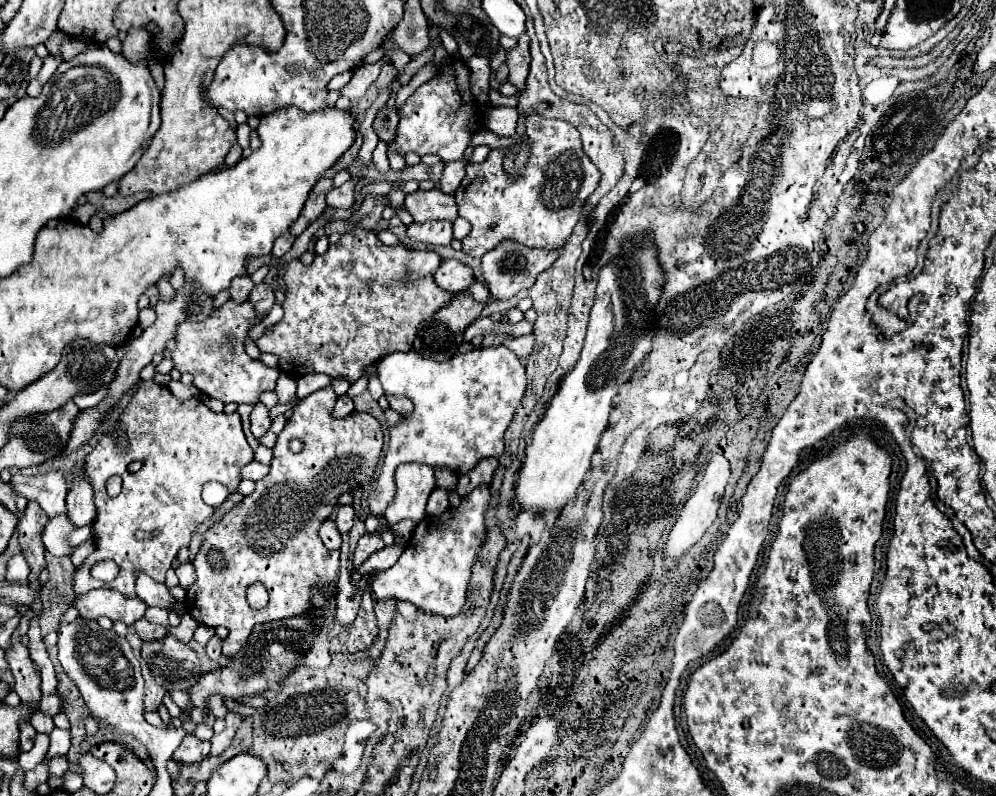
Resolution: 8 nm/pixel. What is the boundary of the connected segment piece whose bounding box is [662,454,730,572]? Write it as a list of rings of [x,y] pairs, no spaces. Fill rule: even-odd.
[[[714,454],[708,462],[708,468],[710,472],[710,478],[702,478],[700,484],[696,486],[694,494],[686,500],[686,504],[680,508],[680,514],[676,518],[676,524],[672,526],[670,534],[668,534],[668,540],[664,544],[664,552],[662,552],[662,562],[664,562],[664,570],[666,572],[672,572],[676,570],[680,558],[688,552],[688,548],[692,548],[702,536],[704,532],[710,528],[710,524],[716,520],[716,512],[718,512],[718,506],[720,506],[720,500],[724,496],[724,488],[726,488],[726,482],[730,478],[730,464],[728,460],[722,456],[722,454]]]

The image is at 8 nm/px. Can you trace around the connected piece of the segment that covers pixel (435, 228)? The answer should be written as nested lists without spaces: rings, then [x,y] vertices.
[[[430,220],[424,224],[410,224],[408,236],[412,240],[424,242],[424,244],[442,244],[448,246],[452,242],[452,222],[448,220]]]

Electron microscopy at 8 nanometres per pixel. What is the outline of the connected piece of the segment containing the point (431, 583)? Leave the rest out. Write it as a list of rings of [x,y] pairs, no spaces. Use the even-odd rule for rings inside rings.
[[[478,486],[464,496],[460,506],[452,512],[448,510],[448,514],[440,518],[426,516],[418,522],[400,560],[388,570],[372,570],[370,586],[376,598],[408,600],[420,610],[440,616],[456,616],[464,606],[472,574],[470,568],[478,558],[480,544],[484,542],[484,510],[488,500],[488,486]]]

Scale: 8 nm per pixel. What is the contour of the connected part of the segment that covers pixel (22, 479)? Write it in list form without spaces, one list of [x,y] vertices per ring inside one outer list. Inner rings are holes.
[[[48,472],[42,476],[24,476],[14,474],[10,478],[10,486],[18,494],[22,494],[28,500],[36,500],[42,510],[48,514],[48,518],[54,518],[58,514],[66,514],[66,480],[62,472]]]

